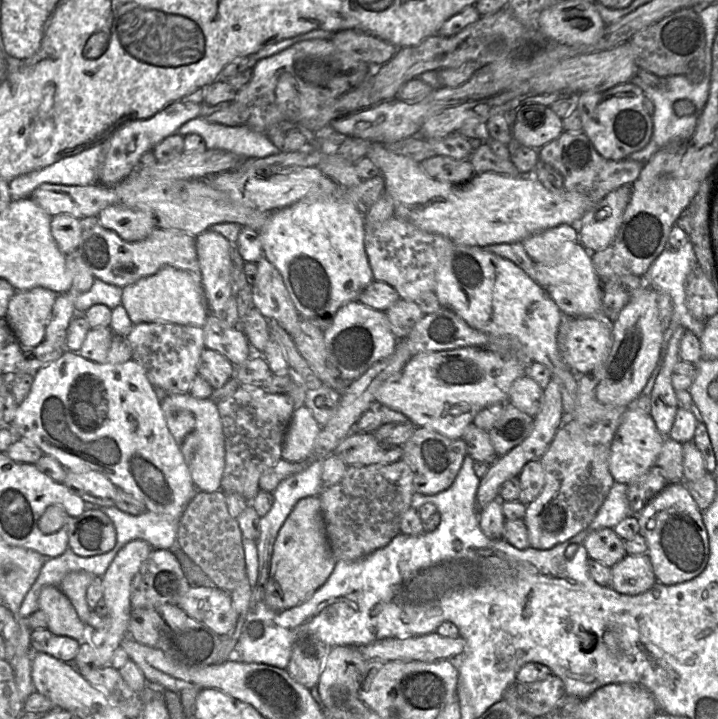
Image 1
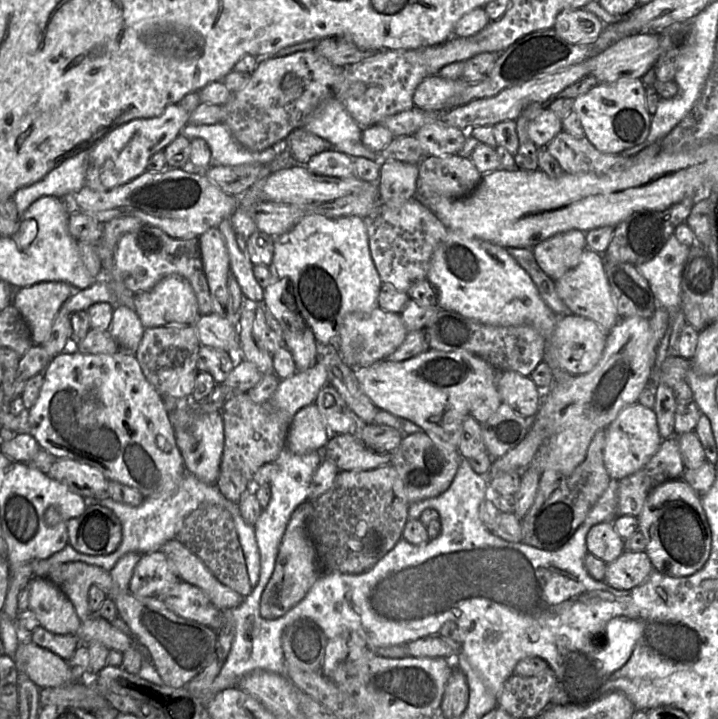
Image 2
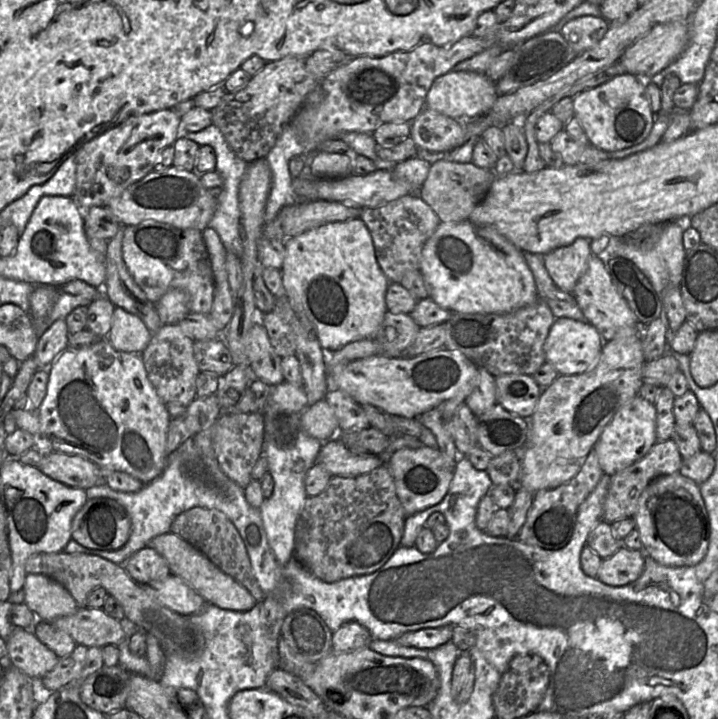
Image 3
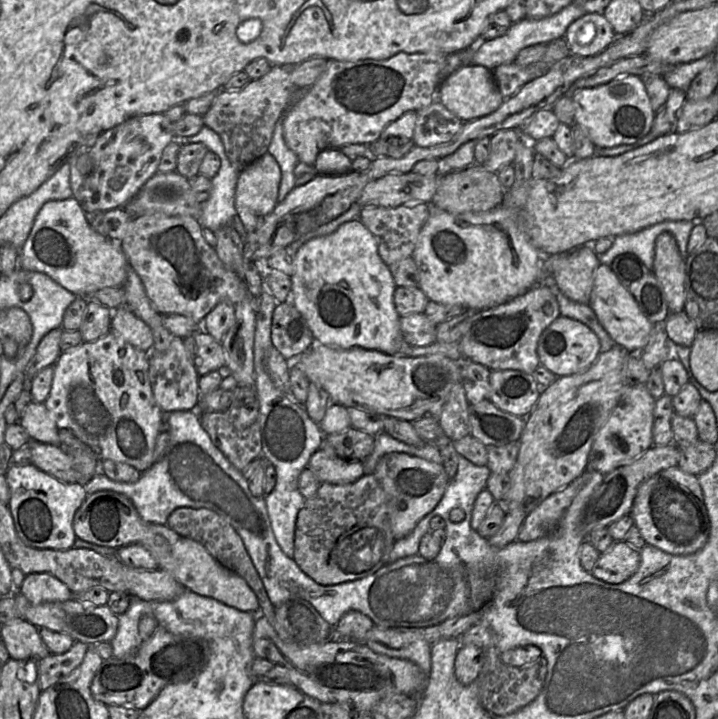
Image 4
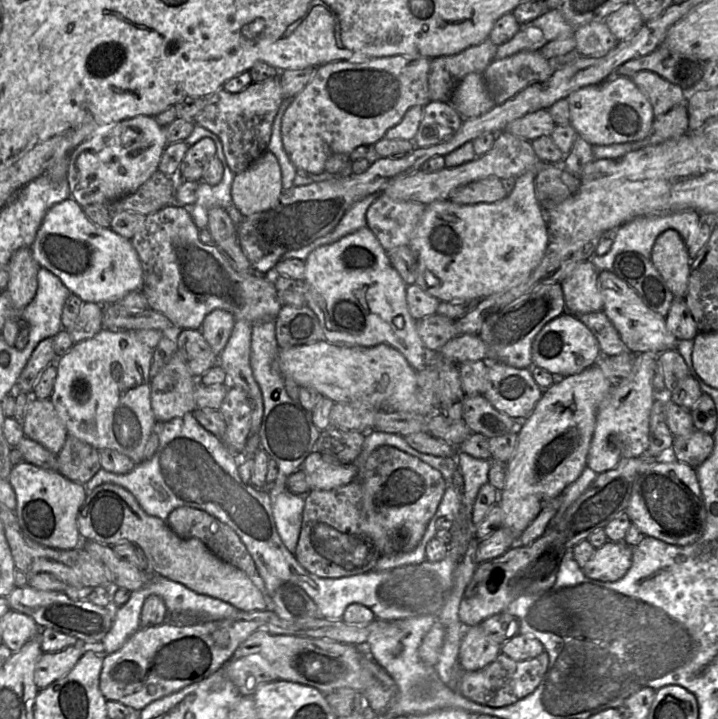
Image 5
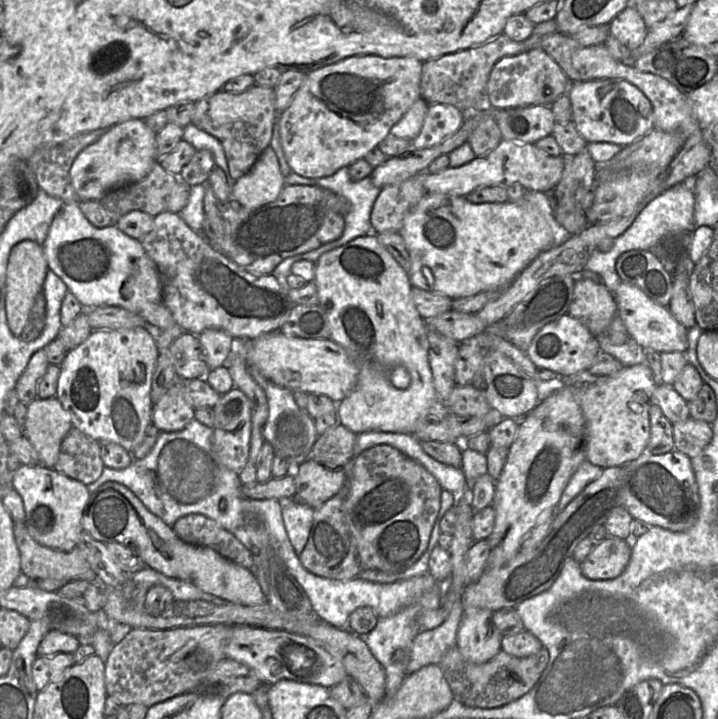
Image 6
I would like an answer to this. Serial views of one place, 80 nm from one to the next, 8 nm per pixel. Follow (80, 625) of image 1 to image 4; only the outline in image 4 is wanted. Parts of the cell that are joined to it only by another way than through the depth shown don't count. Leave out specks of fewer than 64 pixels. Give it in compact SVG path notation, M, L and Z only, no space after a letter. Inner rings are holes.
M49 573L26 575L19 593L34 605L47 602L62 602L74 598L67 586Z

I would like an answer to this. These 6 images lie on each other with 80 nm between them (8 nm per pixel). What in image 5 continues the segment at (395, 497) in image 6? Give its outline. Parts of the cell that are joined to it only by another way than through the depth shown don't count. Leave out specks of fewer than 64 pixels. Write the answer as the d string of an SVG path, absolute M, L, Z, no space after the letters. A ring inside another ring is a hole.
M388 445L370 454L359 481L369 532L382 555L407 553L417 547L447 486L438 470Z

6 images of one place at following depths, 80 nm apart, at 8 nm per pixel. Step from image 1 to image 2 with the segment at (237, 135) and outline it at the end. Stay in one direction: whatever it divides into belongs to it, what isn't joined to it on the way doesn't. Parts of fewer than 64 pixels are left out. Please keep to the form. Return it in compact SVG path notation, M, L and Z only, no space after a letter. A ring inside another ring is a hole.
M188 123L182 134L190 140L204 139L210 146L212 164L219 166L237 166L244 164L268 165L279 154L277 144L261 152L253 152L242 146L224 123L212 125L194 125Z

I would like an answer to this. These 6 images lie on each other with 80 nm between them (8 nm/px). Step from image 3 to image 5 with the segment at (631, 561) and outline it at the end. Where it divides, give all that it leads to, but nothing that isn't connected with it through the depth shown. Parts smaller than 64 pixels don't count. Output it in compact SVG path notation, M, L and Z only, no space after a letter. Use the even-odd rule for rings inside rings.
M607 541L595 550L593 557L584 566L583 573L590 579L614 582L628 572L632 564L633 548L625 542Z

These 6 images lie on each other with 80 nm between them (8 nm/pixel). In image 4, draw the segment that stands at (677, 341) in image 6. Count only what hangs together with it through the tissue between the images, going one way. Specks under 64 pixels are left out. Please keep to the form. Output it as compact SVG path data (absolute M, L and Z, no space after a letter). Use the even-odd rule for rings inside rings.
M598 266L588 305L616 345L629 353L638 353L650 341L654 324L643 314L633 295L621 284L610 266Z

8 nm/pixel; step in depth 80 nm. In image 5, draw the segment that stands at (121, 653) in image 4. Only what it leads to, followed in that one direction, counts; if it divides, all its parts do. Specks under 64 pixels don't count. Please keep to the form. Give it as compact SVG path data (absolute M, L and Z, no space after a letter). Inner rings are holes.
M142 588L132 591L128 602L113 611L113 621L110 630L101 641L104 645L105 655L119 650L127 639L133 635L140 626L142 607L145 594Z

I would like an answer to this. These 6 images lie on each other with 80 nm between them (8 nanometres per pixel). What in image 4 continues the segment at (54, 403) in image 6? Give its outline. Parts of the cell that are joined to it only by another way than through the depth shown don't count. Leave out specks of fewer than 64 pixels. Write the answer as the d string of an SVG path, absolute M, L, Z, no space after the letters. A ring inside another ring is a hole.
M31 401L24 409L19 423L32 441L61 446L55 419L44 403Z

